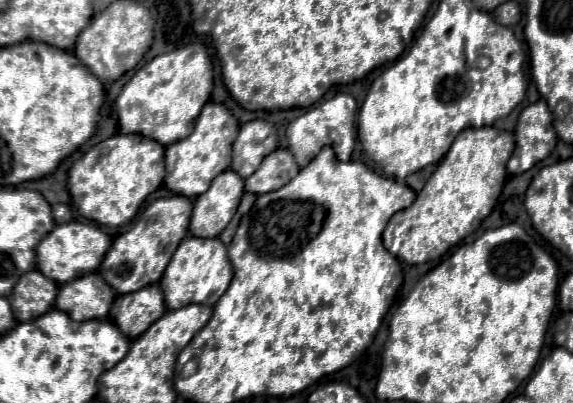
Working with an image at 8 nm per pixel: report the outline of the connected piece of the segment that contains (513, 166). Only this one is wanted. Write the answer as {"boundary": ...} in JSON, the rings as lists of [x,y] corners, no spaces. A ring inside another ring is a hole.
{"boundary":[[[543,99],[521,111],[515,139],[517,147],[507,163],[511,175],[525,173],[555,149],[557,133],[553,129],[553,115]]]}

